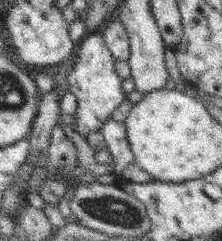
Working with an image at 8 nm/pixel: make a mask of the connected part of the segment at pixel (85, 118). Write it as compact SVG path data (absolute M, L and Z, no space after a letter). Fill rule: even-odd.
M99 31L82 40L76 59L72 73L67 77L68 92L73 93L77 99L74 127L84 136L85 133L101 131L104 122L126 98L126 93L121 88L122 79L114 67L114 57L107 49Z

